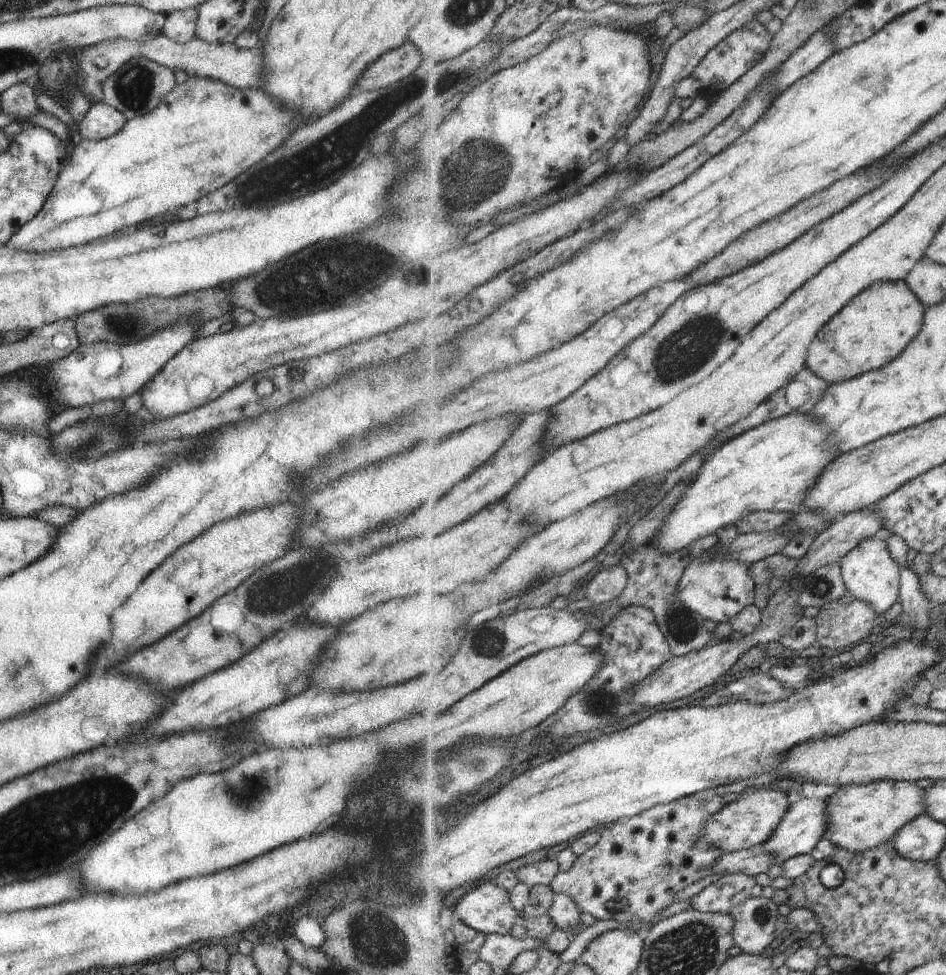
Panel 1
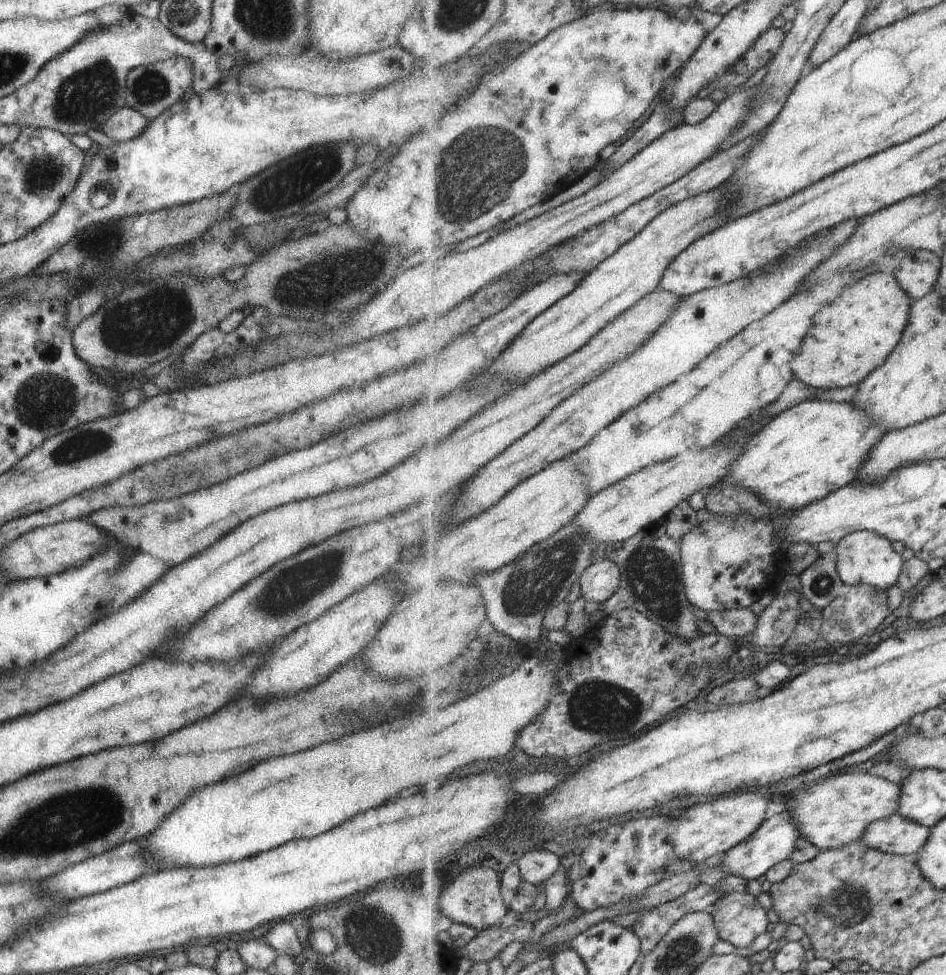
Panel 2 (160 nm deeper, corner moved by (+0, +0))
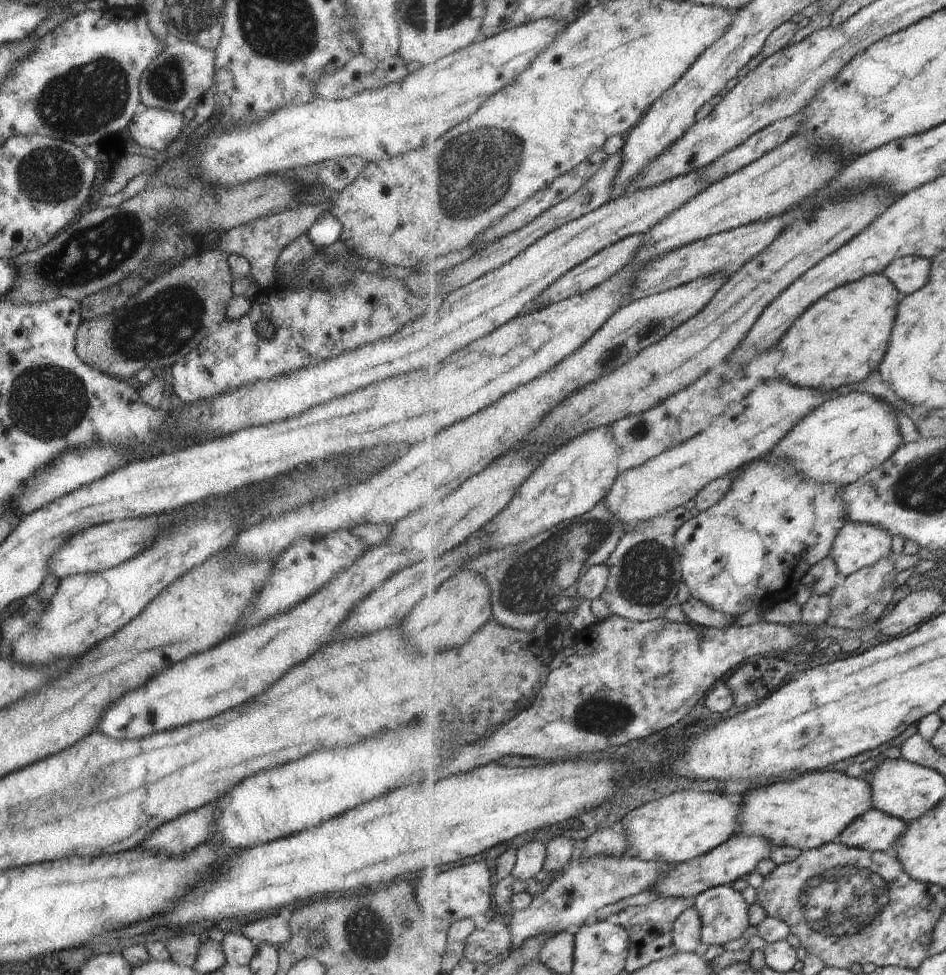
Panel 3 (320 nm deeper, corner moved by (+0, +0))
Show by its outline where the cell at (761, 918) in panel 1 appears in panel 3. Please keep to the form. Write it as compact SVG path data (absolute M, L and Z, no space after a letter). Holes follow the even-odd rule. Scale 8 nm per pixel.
M731 885L705 891L694 898L694 907L700 912L701 938L707 945L722 945L738 938L749 925L749 904Z

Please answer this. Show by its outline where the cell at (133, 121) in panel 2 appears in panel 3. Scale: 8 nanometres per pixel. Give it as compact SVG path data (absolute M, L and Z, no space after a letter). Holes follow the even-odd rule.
M141 108L136 112L133 118L129 120L123 135L129 135L140 148L163 151L177 136L179 136L181 128L183 128L185 124L186 121L181 113L163 111L155 108Z

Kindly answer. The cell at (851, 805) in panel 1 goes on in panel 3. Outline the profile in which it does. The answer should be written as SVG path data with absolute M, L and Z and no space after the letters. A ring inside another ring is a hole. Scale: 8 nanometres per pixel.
M841 771L799 774L796 779L748 791L743 798L744 812L735 835L765 837L776 847L793 847L800 851L833 842L853 820L874 808L871 784Z

